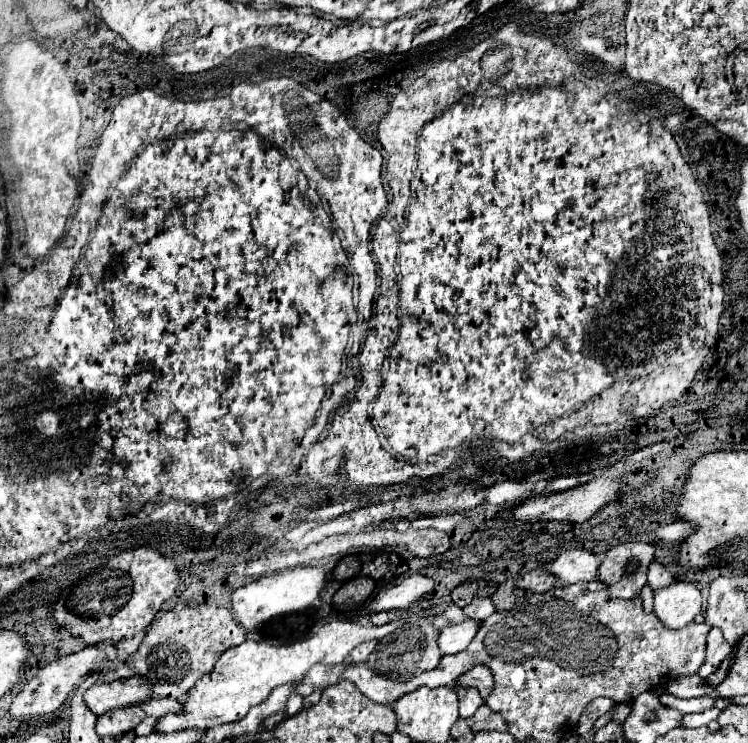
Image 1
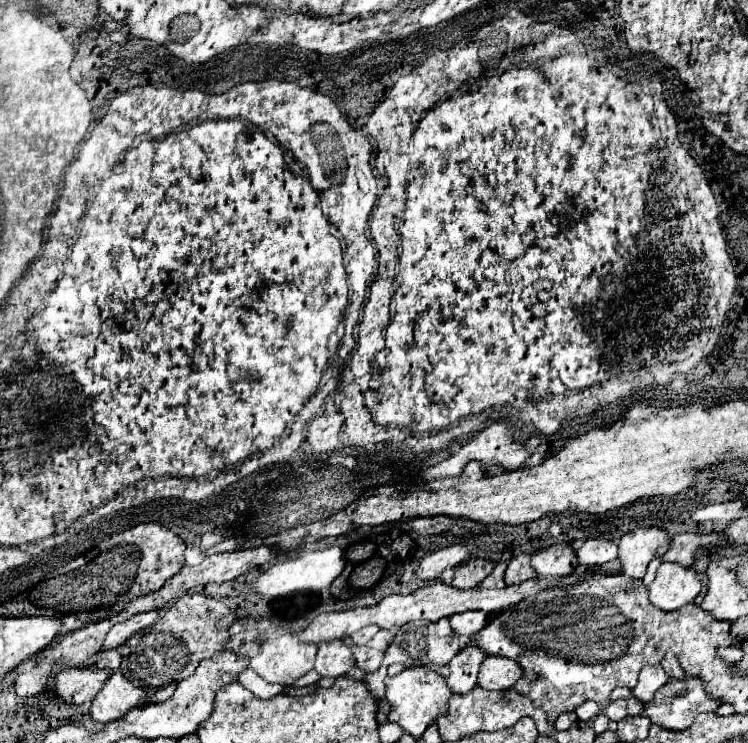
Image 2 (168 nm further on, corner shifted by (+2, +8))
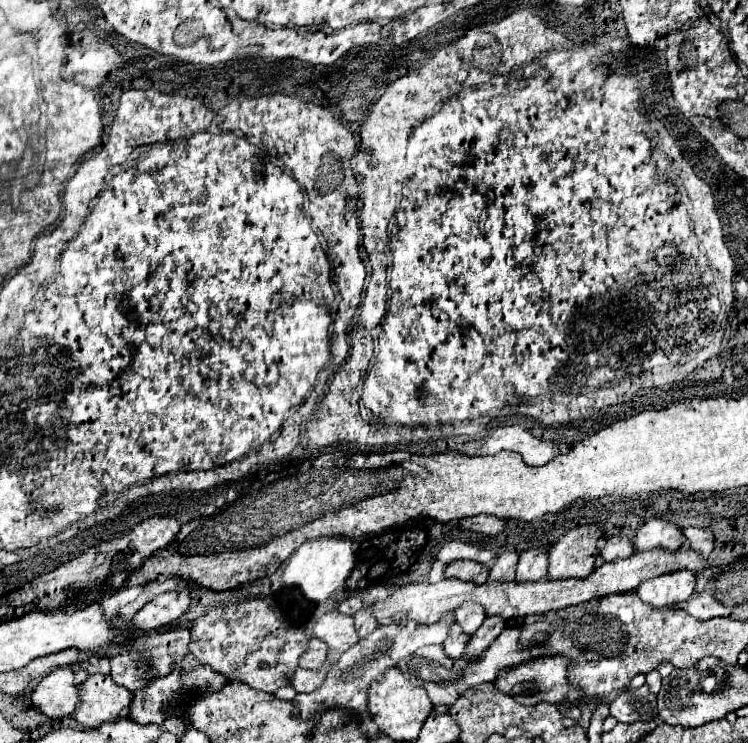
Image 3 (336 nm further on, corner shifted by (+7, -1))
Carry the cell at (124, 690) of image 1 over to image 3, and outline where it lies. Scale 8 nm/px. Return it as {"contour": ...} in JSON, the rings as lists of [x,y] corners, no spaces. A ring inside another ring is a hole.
{"contour":[[[70,668],[52,670],[30,696],[32,706],[50,718],[72,716],[78,704],[78,686]]]}

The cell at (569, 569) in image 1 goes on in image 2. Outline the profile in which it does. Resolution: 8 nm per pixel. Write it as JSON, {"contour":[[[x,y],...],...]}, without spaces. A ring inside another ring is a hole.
{"contour":[[[587,539],[579,549],[575,549],[575,555],[585,567],[603,567],[605,563],[617,559],[617,543],[605,539]]]}

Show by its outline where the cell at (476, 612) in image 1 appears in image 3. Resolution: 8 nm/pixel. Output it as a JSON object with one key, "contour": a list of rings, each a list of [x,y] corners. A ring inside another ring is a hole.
{"contour":[[[504,552],[496,558],[494,566],[490,568],[490,578],[500,580],[500,582],[510,582],[514,580],[516,574],[516,564],[518,564],[518,552]]]}

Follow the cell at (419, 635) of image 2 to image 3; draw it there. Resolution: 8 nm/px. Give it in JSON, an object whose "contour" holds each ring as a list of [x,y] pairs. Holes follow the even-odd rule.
{"contour":[[[454,624],[454,630],[450,630],[450,638],[446,638],[446,642],[444,642],[446,654],[450,658],[460,658],[460,654],[464,654],[464,650],[466,650],[468,642],[470,642],[470,636],[458,624]]]}

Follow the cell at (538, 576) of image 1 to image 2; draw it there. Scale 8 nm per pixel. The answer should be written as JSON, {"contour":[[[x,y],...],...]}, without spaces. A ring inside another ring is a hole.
{"contour":[[[569,545],[549,547],[549,549],[533,555],[531,567],[535,569],[539,579],[563,577],[563,575],[569,575],[577,567],[577,561],[575,561],[575,553]]]}

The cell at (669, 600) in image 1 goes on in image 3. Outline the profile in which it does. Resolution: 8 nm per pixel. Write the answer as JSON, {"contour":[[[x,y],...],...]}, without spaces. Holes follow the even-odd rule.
{"contour":[[[678,570],[662,576],[654,576],[644,580],[636,594],[642,602],[654,606],[654,608],[668,608],[676,606],[676,602],[682,602],[694,594],[696,576],[690,570]]]}

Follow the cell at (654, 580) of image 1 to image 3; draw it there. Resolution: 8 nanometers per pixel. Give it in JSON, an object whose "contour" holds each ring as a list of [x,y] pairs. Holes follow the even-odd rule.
{"contour":[[[688,528],[688,540],[692,542],[692,548],[702,550],[702,554],[706,554],[706,558],[710,556],[712,548],[714,548],[714,534],[712,530],[704,530],[704,528]]]}

